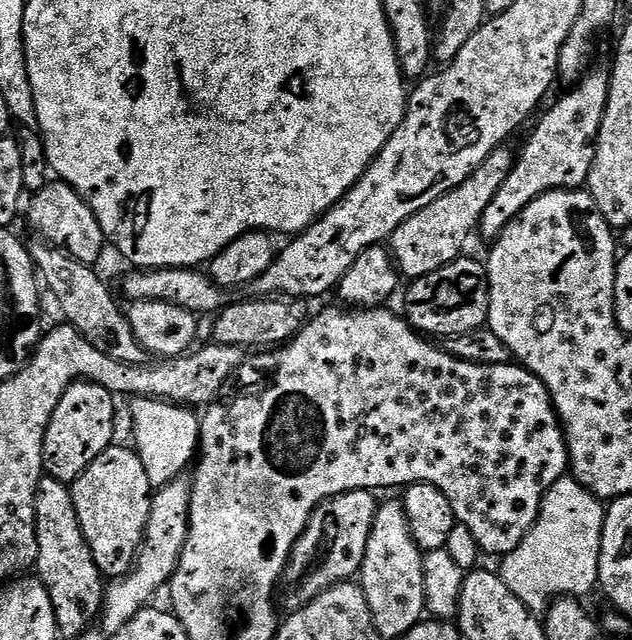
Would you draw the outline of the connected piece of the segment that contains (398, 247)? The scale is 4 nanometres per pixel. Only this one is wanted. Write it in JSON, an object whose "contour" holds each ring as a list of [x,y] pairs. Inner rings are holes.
{"contour":[[[501,145],[493,149],[490,157],[462,181],[450,193],[438,197],[438,201],[430,201],[426,209],[418,209],[414,217],[406,217],[398,229],[394,229],[390,240],[392,259],[400,270],[405,280],[421,279],[446,265],[450,265],[455,259],[461,258],[464,246],[468,238],[480,226],[482,213],[486,213],[486,205],[494,201],[498,189],[502,189],[502,181],[510,177],[510,169],[516,164],[517,152],[511,151],[511,146]]]}

